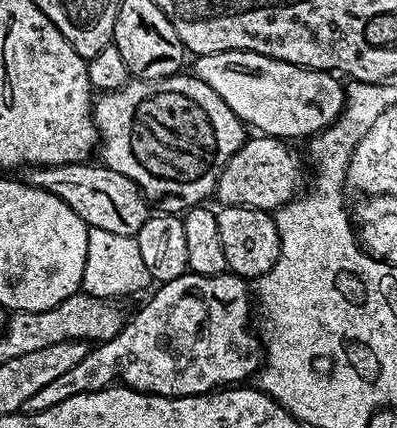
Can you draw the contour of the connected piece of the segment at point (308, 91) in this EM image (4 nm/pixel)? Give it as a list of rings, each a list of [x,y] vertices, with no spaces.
[[[230,49],[224,53],[210,53],[209,55],[198,55],[194,58],[195,69],[193,69],[194,76],[201,78],[205,83],[209,83],[209,87],[213,87],[213,91],[217,91],[217,95],[221,95],[221,99],[225,99],[225,103],[237,116],[239,120],[243,122],[244,126],[253,128],[252,130],[258,131],[260,134],[268,137],[277,137],[280,139],[292,139],[291,137],[304,137],[304,139],[310,139],[317,133],[322,133],[333,122],[338,121],[339,114],[343,111],[343,102],[345,100],[345,85],[344,82],[339,82],[340,78],[336,76],[334,72],[324,71],[322,69],[303,69],[299,65],[293,63],[285,63],[284,61],[278,61],[272,57],[266,57],[260,53],[254,53],[253,51],[241,51],[240,49]]]

